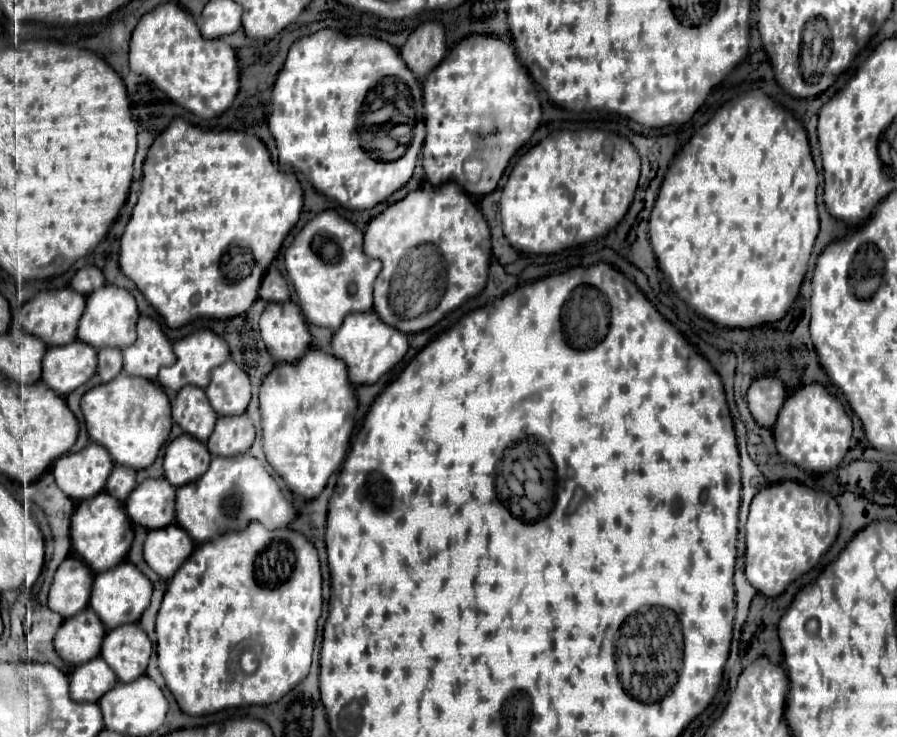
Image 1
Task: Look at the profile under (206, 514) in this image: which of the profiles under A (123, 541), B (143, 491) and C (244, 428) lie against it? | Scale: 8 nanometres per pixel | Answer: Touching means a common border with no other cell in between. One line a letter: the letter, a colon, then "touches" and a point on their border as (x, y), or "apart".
A: apart
B: touches (175, 505)
C: touches (229, 455)

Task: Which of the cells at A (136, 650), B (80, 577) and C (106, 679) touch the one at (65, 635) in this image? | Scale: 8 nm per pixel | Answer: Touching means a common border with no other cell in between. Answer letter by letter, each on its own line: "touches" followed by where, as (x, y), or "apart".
A: touches (101, 642)
B: touches (76, 613)
C: touches (86, 661)

